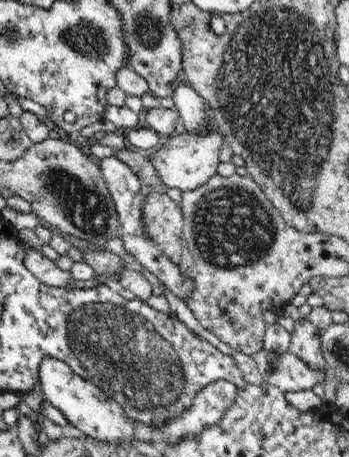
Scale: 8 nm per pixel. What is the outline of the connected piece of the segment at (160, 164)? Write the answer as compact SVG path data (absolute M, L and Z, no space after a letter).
M212 115L208 116L210 131L208 133L188 133L170 136L170 141L162 146L160 150L152 152L150 159L154 168L159 172L160 180L167 188L178 188L182 192L194 190L202 184L206 184L211 176L217 173L219 165L219 153L225 140L218 132Z

